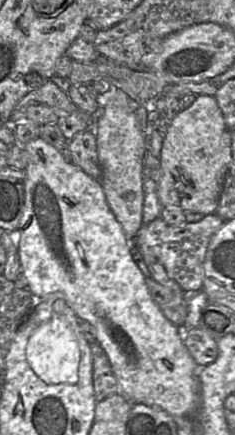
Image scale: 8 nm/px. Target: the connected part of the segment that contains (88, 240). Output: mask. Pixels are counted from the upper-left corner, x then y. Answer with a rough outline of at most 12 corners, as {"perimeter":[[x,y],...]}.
{"perimeter":[[27,142],[17,228],[133,404],[192,417],[200,367],[100,180]]}

